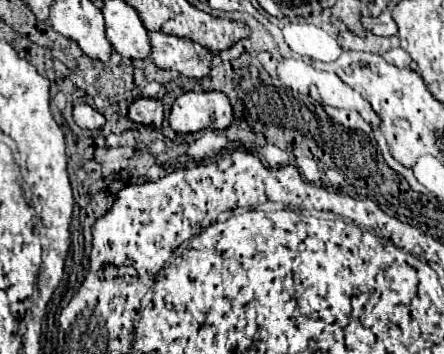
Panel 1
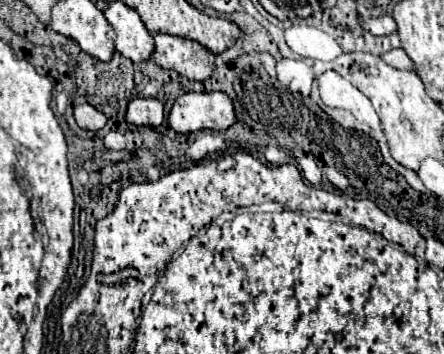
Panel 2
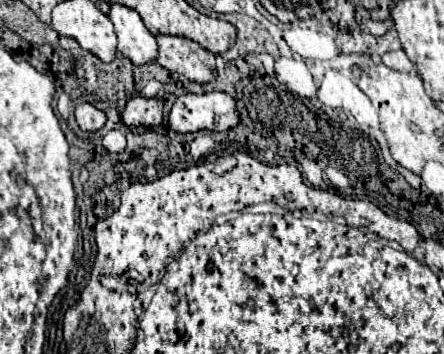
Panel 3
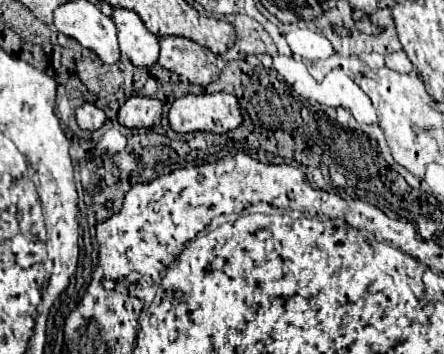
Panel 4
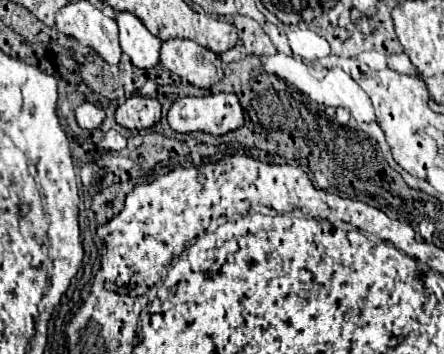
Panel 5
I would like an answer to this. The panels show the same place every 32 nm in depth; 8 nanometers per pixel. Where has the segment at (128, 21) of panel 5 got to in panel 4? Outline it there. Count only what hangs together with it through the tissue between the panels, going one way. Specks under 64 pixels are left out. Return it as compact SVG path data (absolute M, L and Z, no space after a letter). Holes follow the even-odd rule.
M114 8L112 20L118 30L120 52L130 58L134 66L152 66L158 60L158 38L148 32L140 16L126 8Z

